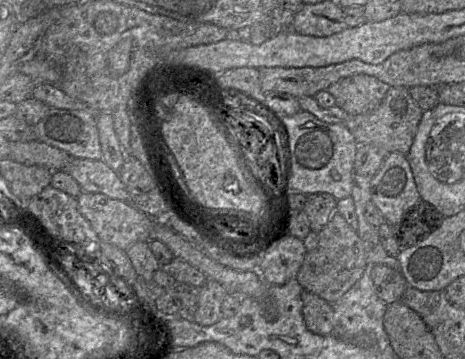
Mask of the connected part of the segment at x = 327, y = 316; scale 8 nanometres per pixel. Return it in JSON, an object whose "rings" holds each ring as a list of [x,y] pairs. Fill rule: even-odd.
{"rings":[[[302,292],[302,314],[307,328],[315,334],[329,335],[335,328],[332,304],[311,292]]]}

